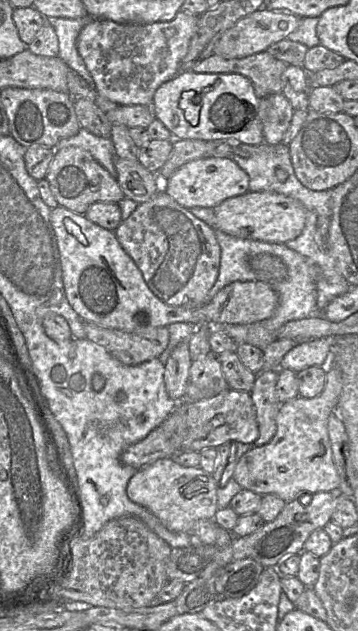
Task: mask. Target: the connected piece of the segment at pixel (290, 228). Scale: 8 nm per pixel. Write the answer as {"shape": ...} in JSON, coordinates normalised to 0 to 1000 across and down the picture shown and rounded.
{"shape":[[[693,303],[679,309],[631,315],[598,330],[598,338],[598,363],[673,379],[777,387],[796,387],[830,377],[855,352],[852,331],[832,317],[749,303]]]}

